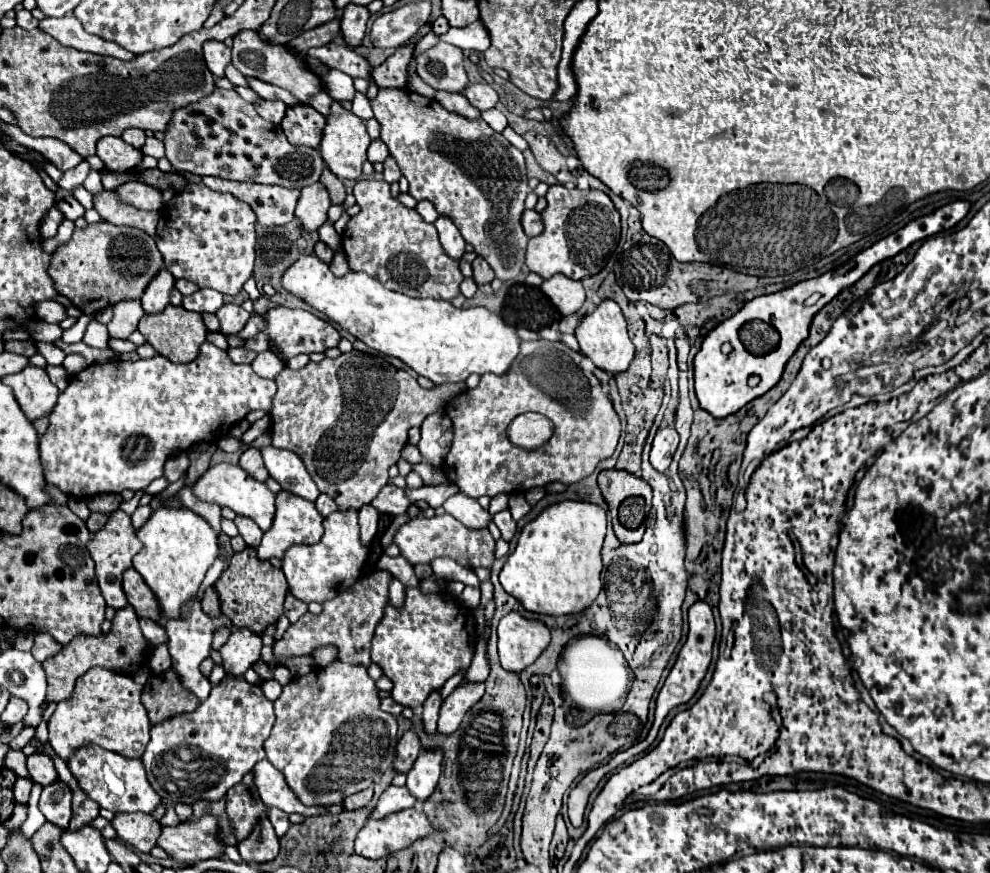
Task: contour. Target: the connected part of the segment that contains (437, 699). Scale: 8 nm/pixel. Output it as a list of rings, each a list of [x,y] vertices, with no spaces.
[[[431,693],[429,699],[423,705],[423,713],[421,713],[421,723],[427,735],[433,735],[435,727],[437,727],[437,715],[439,715],[439,707],[441,707],[441,695],[439,693]]]

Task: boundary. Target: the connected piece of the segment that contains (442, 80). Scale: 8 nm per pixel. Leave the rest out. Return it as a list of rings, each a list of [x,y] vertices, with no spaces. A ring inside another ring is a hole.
[[[437,43],[429,51],[421,51],[415,61],[421,79],[433,85],[437,91],[461,93],[469,85],[463,65],[463,51],[449,43]]]

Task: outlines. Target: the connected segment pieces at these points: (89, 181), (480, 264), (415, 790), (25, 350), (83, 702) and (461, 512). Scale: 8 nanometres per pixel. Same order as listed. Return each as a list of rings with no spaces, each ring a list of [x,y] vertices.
[[[89,171],[89,175],[87,175],[87,179],[85,179],[85,189],[89,191],[89,193],[99,193],[99,191],[103,191],[103,185],[101,185],[101,175],[97,173],[97,171]]]
[[[477,257],[477,259],[471,263],[471,267],[473,267],[473,281],[475,281],[477,285],[491,283],[491,281],[495,279],[493,269],[487,265],[487,261],[485,261],[483,257]]]
[[[421,751],[413,769],[407,773],[407,789],[409,793],[423,803],[433,795],[437,787],[437,779],[441,775],[441,751]]]
[[[7,341],[5,343],[5,351],[9,353],[17,353],[17,355],[25,355],[25,357],[31,357],[35,355],[35,347],[33,347],[33,341]]]
[[[103,667],[89,669],[77,679],[73,697],[57,705],[49,721],[49,745],[63,761],[67,761],[79,747],[89,743],[129,759],[141,759],[149,743],[149,719],[145,707],[139,701],[141,691],[143,685],[135,683],[131,677]]]
[[[463,493],[449,497],[443,503],[443,509],[469,529],[483,529],[491,523],[491,515],[477,503],[477,499],[471,499]]]

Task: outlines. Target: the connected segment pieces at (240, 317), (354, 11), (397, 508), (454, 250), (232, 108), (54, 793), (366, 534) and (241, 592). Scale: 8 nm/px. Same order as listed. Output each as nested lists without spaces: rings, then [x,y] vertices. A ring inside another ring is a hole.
[[[235,303],[223,305],[215,315],[217,315],[219,323],[221,323],[221,333],[223,333],[223,335],[241,331],[241,329],[245,327],[247,319],[251,317],[251,313],[247,313],[243,307],[239,307],[239,305],[235,305]]]
[[[347,5],[343,11],[341,19],[341,35],[347,45],[359,47],[365,31],[367,31],[367,21],[369,21],[369,11],[367,7],[361,5]]]
[[[385,485],[379,495],[373,499],[371,503],[379,513],[387,513],[387,515],[399,515],[405,513],[407,507],[411,505],[409,499],[405,497],[405,491],[395,487],[395,485]]]
[[[439,217],[437,223],[435,223],[437,231],[439,231],[439,241],[441,241],[441,247],[443,251],[451,257],[451,259],[461,259],[463,253],[465,253],[465,241],[459,233],[459,229],[453,225],[451,219],[447,217]]]
[[[215,89],[205,99],[177,109],[165,131],[163,143],[167,159],[175,171],[187,171],[199,177],[211,175],[233,181],[303,189],[317,183],[325,167],[319,149],[291,145],[279,125],[265,121],[237,91],[227,89]]]
[[[57,781],[49,787],[43,787],[41,799],[39,799],[39,809],[45,815],[45,819],[61,829],[69,827],[71,819],[71,789]]]
[[[365,505],[359,511],[359,527],[361,527],[361,543],[365,543],[365,547],[371,545],[375,533],[377,533],[377,523],[379,523],[379,513],[371,507]]]
[[[253,547],[231,557],[229,567],[223,571],[221,579],[215,583],[221,599],[221,613],[233,621],[233,627],[249,627],[253,633],[261,635],[269,625],[275,625],[283,615],[283,599],[287,595],[287,579],[281,569],[273,567],[269,561],[261,561]]]

